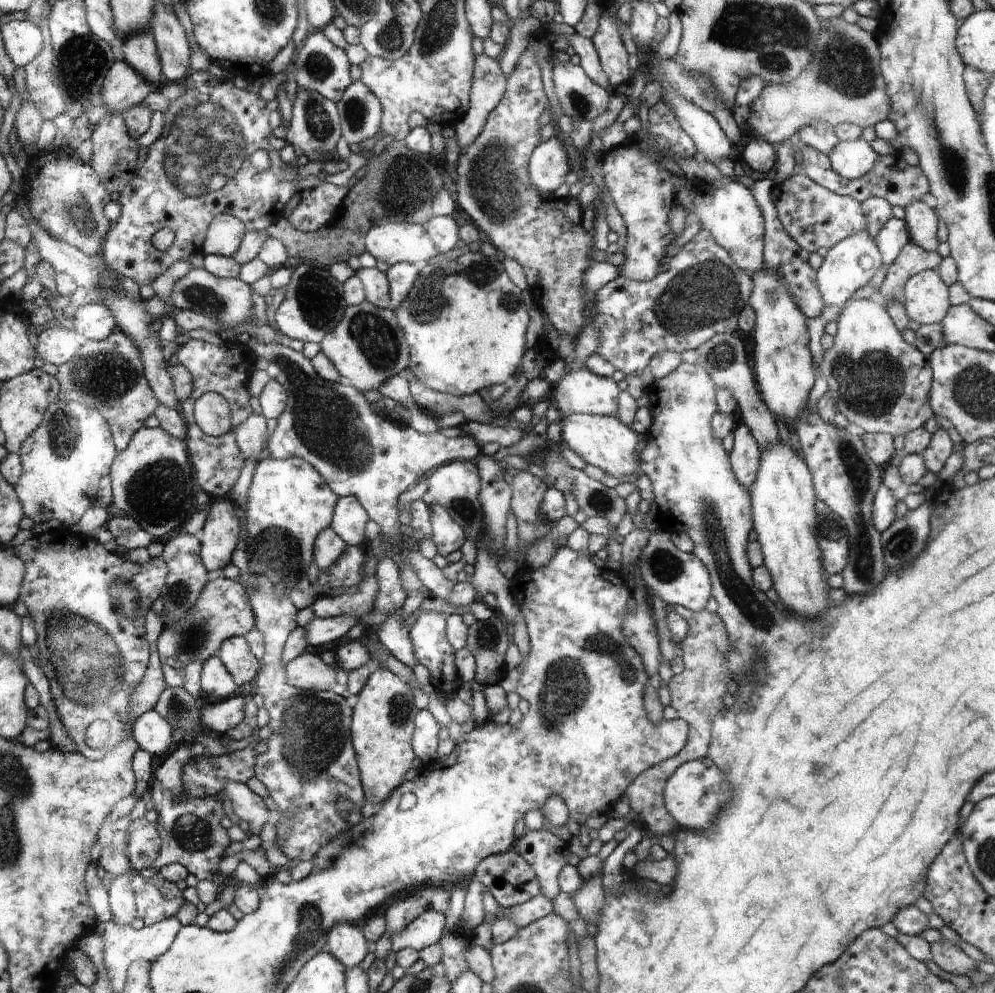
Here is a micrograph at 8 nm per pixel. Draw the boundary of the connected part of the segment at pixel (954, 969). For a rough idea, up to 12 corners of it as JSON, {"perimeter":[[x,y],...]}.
{"perimeter":[[944,937],[930,944],[933,962],[944,972],[968,976],[974,959]]}

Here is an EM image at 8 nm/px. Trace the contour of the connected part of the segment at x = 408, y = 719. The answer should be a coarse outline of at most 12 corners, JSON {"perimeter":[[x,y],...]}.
{"perimeter":[[372,670],[352,717],[366,801],[401,787],[410,748],[412,687]]}

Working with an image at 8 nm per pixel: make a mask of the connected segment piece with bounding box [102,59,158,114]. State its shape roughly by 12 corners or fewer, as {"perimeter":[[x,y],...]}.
{"perimeter":[[125,59],[103,86],[104,106],[123,114],[158,88]]}

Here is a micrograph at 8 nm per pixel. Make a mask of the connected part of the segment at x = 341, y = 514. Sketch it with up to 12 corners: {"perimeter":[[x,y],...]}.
{"perimeter":[[342,496],[332,530],[347,545],[366,540],[369,517],[353,496]]}

